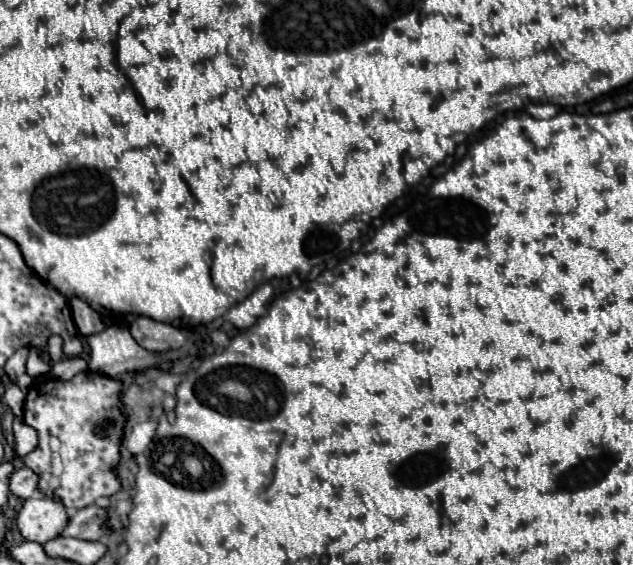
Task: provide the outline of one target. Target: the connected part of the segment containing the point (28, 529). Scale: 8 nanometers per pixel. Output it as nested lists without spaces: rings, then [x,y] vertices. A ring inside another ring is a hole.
[[[30,497],[20,509],[16,525],[26,541],[42,545],[48,539],[58,537],[66,527],[66,521],[66,509],[60,507],[60,503],[48,497]]]

